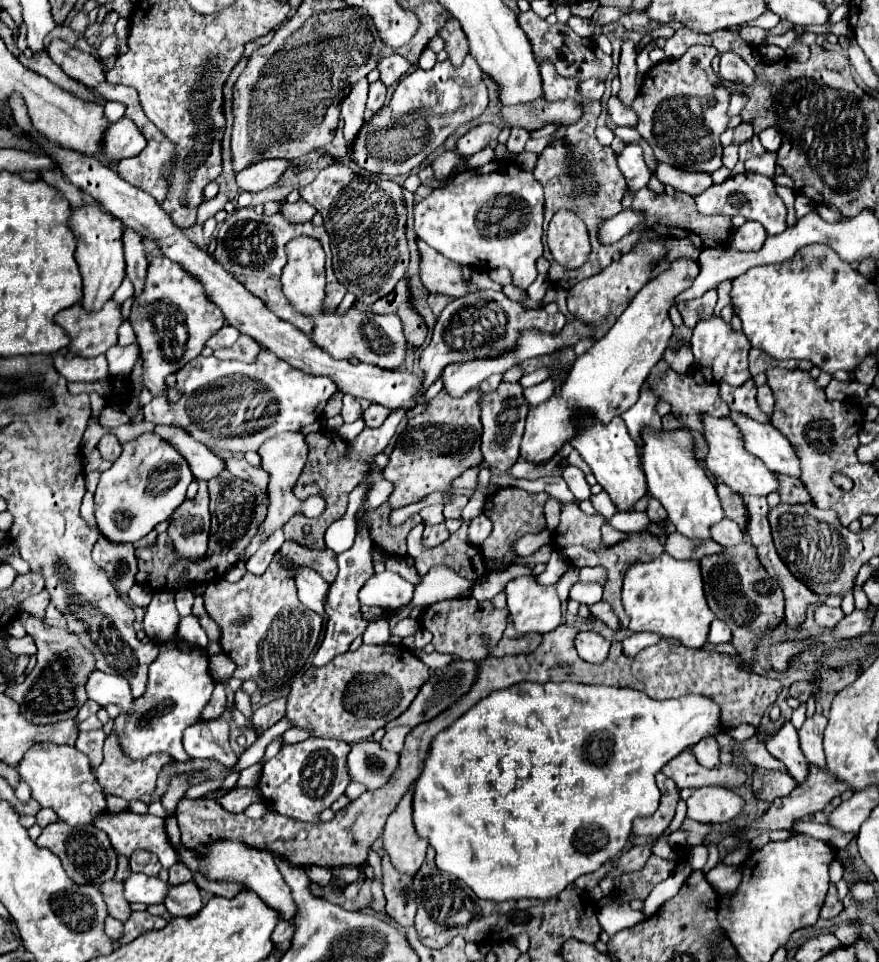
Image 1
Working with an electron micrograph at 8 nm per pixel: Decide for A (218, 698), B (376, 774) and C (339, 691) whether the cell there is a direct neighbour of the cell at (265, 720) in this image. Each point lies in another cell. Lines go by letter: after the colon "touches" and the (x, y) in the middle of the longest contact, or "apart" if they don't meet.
A: apart
B: apart
C: touches (286, 707)

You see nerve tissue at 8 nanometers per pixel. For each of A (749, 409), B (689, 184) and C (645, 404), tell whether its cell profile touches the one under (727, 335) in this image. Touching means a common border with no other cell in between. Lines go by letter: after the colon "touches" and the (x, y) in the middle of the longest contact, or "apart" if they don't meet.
A: touches (735, 385)
B: apart
C: apart

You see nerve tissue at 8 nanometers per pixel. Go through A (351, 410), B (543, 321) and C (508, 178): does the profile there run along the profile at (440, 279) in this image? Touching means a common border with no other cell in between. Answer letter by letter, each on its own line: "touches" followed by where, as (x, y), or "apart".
A: apart
B: touches (463, 296)
C: touches (439, 252)

